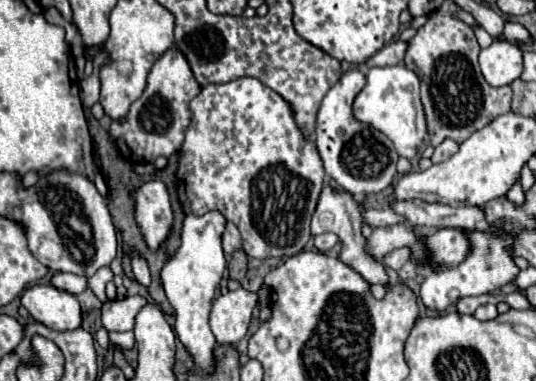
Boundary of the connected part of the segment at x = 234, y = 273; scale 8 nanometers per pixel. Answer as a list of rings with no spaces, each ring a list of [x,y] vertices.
[[[238,250],[238,252],[232,254],[228,270],[230,270],[230,278],[232,280],[242,282],[246,278],[246,254],[244,254],[244,250]]]

